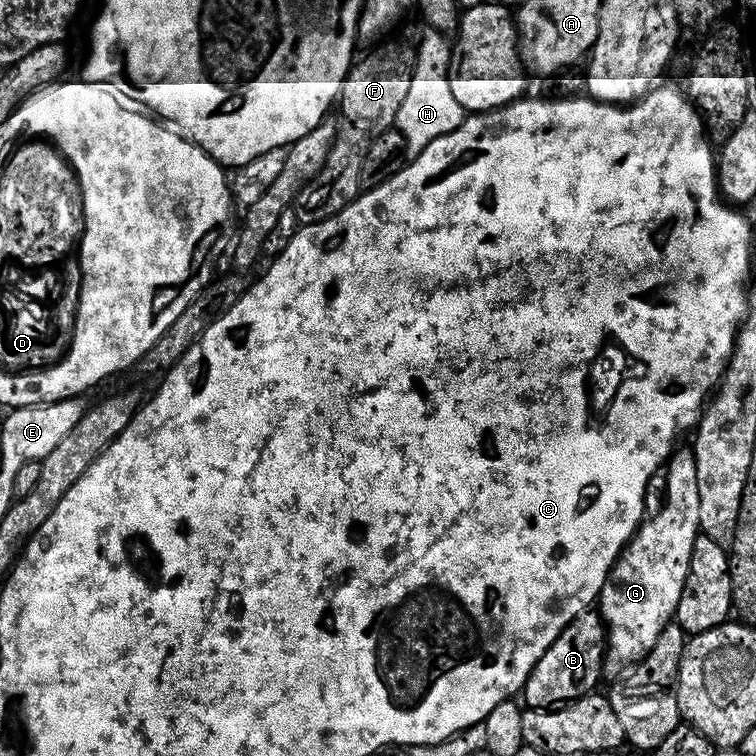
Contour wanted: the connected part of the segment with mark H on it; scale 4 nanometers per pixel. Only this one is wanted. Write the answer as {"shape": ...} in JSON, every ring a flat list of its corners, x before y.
{"shape":[[425,31,424,41,419,41,416,54,416,69,410,82,410,94,406,94,406,102,402,102,402,110,398,110,395,131,406,138,406,150,409,157,415,158,430,146,430,142,438,142,438,138,446,138,446,134,454,134,464,125,466,113,454,98,454,90,450,79,450,65,454,60,454,48,448,45,449,37,445,33]]}

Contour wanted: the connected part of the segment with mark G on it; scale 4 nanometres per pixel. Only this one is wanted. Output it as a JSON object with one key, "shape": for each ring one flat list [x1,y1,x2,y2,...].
{"shape":[[677,451,666,468,668,504,654,518,649,517,634,535,608,576,598,601,606,627,608,649,605,673,623,673,652,652,665,628,673,623,689,577,694,542,701,535,698,468,695,453]]}

